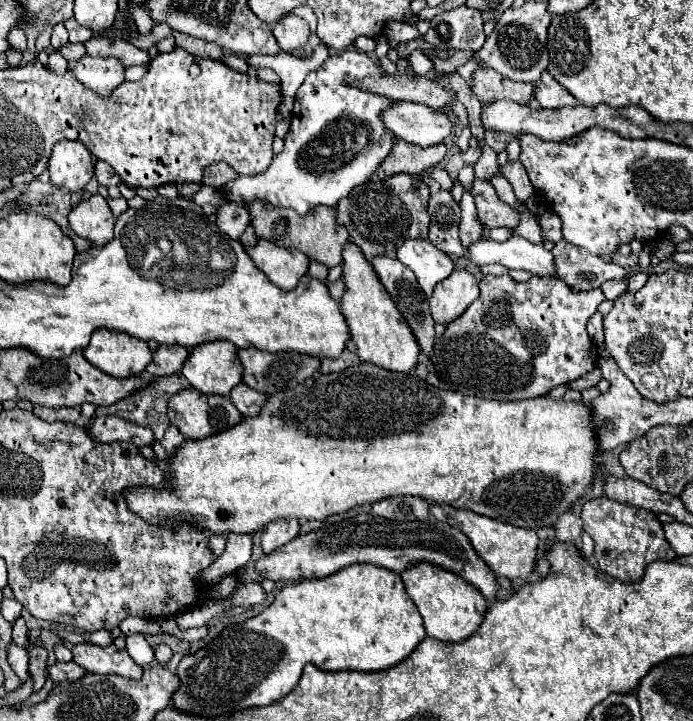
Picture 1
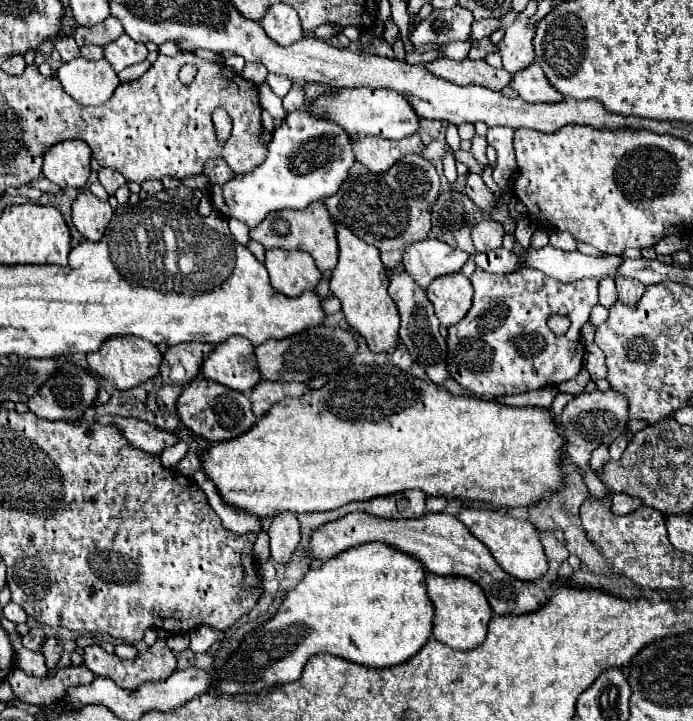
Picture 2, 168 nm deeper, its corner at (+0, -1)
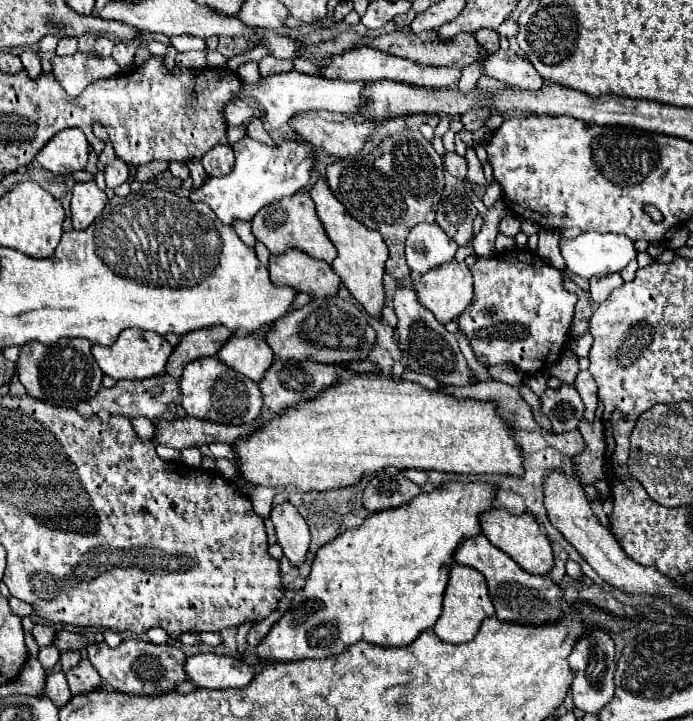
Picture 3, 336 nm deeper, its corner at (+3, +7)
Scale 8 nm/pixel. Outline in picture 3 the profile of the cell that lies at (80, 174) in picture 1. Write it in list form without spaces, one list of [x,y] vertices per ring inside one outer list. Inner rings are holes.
[[[67,129],[51,137],[51,141],[37,153],[37,161],[43,169],[55,175],[69,175],[81,171],[87,165],[89,143],[81,129]]]

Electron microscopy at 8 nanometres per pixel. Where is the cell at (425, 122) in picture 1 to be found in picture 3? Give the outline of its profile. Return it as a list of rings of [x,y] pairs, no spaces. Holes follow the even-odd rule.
[[[289,71],[289,73],[273,73],[273,75],[263,75],[257,83],[241,81],[239,89],[239,99],[253,97],[257,103],[265,109],[265,123],[269,125],[269,135],[273,137],[275,143],[289,133],[287,121],[291,119],[291,113],[299,113],[303,109],[327,109],[333,113],[343,113],[343,115],[355,115],[359,107],[365,103],[363,97],[363,83],[361,81],[333,81],[327,77],[319,75],[307,75],[299,71]]]

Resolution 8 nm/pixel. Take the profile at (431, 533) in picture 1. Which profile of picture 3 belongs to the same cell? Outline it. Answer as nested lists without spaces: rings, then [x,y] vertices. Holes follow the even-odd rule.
[[[485,535],[471,537],[463,543],[463,547],[457,549],[455,561],[469,565],[485,575],[489,585],[489,595],[493,599],[493,605],[497,609],[497,619],[517,625],[555,625],[555,621],[561,621],[565,617],[565,597],[559,583],[555,583],[549,575],[531,575],[525,573],[507,553],[491,545]]]

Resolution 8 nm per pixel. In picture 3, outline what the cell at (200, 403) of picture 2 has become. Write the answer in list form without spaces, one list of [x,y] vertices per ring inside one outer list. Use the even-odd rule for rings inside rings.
[[[203,357],[199,361],[191,361],[191,365],[185,365],[179,387],[181,387],[181,407],[187,411],[189,417],[241,425],[251,423],[261,415],[263,399],[259,385],[227,367],[217,357]]]

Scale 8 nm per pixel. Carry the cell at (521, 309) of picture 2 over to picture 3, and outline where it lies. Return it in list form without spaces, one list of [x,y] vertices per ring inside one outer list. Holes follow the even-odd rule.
[[[529,249],[519,251],[507,251],[497,253],[491,257],[479,257],[477,263],[471,267],[473,273],[473,301],[471,305],[461,313],[459,327],[467,333],[471,339],[471,347],[479,361],[483,365],[501,365],[511,363],[519,367],[525,373],[535,373],[543,367],[553,365],[559,361],[563,345],[567,343],[571,321],[573,321],[573,309],[577,303],[577,295],[569,293],[563,287],[563,275],[559,269],[547,265],[537,253]]]

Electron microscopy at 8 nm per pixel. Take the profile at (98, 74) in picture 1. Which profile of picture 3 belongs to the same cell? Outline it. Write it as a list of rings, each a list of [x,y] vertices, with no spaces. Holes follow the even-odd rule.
[[[89,53],[53,57],[51,63],[53,63],[53,75],[57,83],[69,95],[79,95],[91,81],[103,77],[115,77],[121,71],[113,57],[95,57]]]

